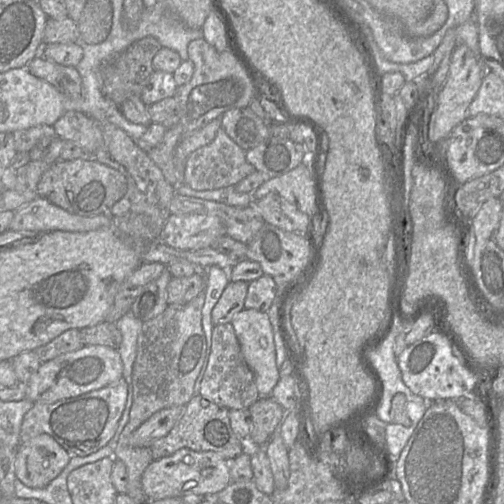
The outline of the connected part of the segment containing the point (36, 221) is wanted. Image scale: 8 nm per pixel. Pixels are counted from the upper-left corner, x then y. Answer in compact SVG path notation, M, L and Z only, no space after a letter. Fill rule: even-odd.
M37 196L14 211L14 218L8 230L88 232L111 227L113 226L110 214L99 214L92 217L74 215L47 199Z

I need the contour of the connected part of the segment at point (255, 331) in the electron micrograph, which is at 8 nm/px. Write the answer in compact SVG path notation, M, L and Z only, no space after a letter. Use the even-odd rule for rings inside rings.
M243 309L233 317L231 324L242 356L254 373L259 397L271 397L280 377L273 328L267 312Z

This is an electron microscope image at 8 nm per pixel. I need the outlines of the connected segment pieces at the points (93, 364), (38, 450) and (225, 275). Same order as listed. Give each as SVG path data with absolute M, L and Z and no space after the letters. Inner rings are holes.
M84 345L42 362L27 383L27 396L32 402L53 403L98 390L118 382L123 377L123 363L117 349L104 345Z
M37 435L16 450L15 476L27 487L44 488L63 471L71 456L52 436Z
M213 265L205 270L205 301L202 308L202 328L205 335L205 354L211 351L212 342L212 309L218 302L225 287L230 282L229 272Z

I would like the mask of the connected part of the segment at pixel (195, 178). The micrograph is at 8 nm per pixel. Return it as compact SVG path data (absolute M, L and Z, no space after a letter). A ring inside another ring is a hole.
M220 127L209 144L197 148L188 156L185 162L184 183L193 190L214 190L234 186L254 171L255 167L246 160L245 151Z

